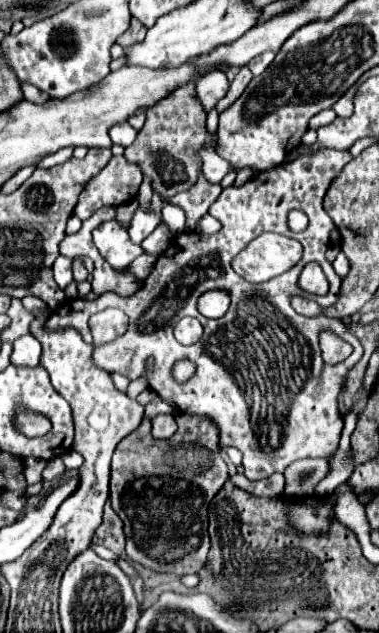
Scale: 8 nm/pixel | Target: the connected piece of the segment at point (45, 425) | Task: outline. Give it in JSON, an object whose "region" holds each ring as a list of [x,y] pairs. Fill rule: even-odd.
{"region":[[[21,412],[17,416],[17,428],[27,436],[41,436],[41,434],[47,434],[51,430],[51,422],[45,416]]]}

